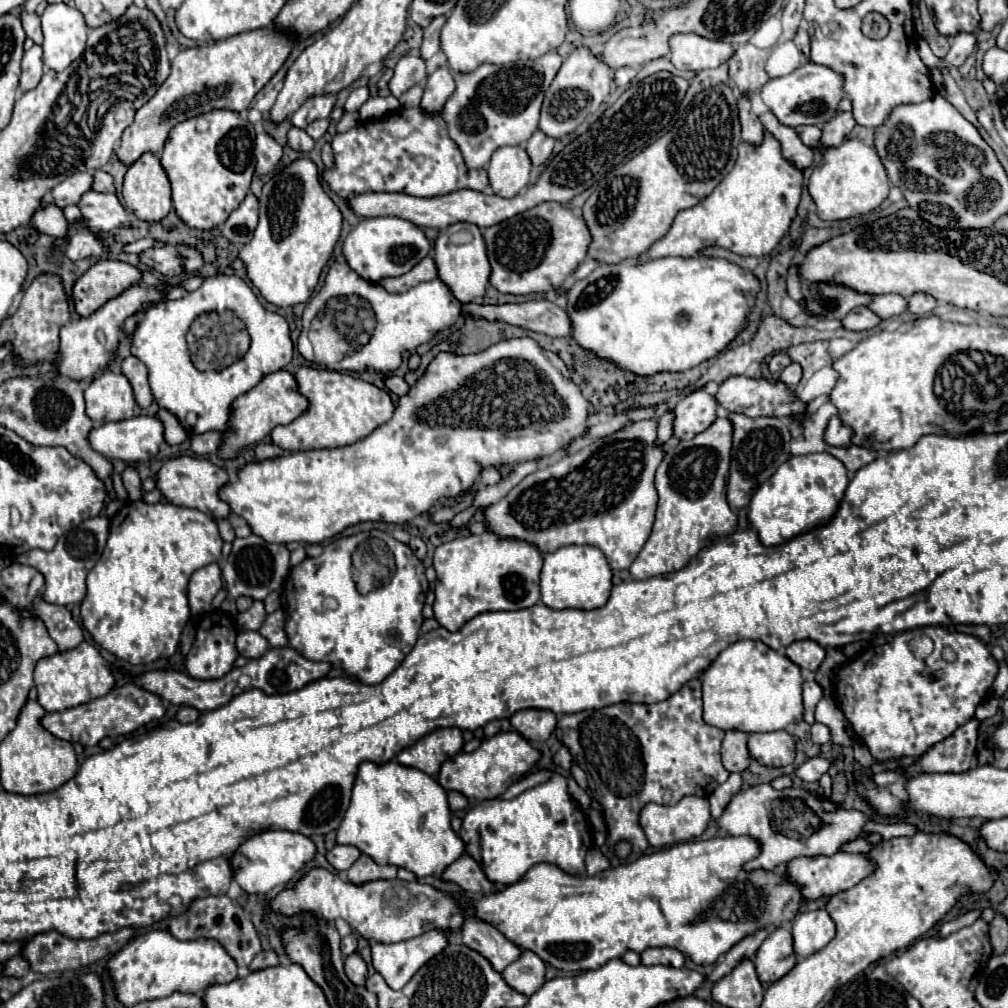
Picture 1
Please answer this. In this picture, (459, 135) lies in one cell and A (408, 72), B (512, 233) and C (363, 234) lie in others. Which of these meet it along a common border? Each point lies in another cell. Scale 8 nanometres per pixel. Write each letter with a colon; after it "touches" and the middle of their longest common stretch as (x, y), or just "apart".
A: apart
B: apart
C: apart

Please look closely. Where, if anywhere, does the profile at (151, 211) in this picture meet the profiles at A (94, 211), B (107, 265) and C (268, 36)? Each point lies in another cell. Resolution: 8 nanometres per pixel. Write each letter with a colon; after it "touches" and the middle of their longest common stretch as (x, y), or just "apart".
A: touches (129, 208)
B: apart
C: touches (142, 154)

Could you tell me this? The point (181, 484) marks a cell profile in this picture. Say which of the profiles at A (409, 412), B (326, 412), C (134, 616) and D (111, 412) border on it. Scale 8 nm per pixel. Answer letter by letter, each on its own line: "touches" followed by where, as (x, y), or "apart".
A: touches (222, 499)
B: apart
C: touches (192, 508)
D: apart

